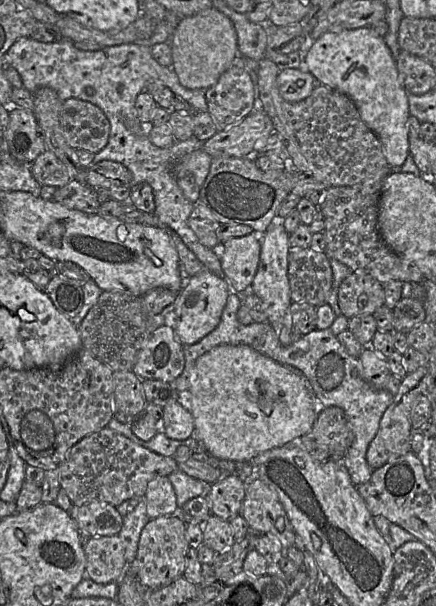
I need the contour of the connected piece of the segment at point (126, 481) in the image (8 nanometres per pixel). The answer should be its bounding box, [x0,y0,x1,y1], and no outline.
[59,427,179,507]

